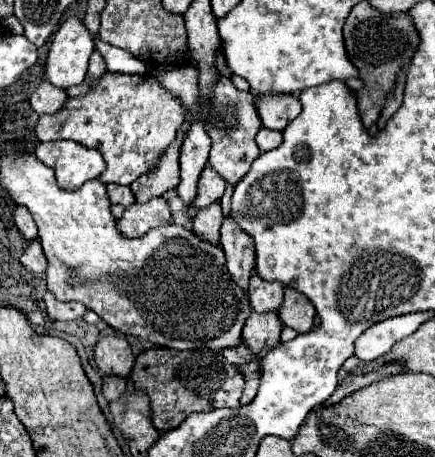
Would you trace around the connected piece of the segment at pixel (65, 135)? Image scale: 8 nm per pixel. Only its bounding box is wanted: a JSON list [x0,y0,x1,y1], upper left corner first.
[36,72,182,186]

